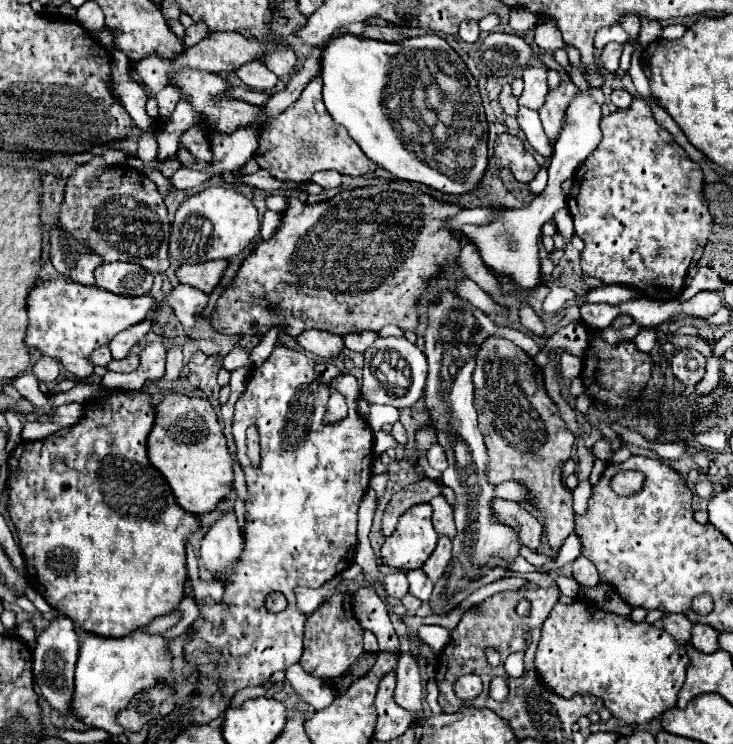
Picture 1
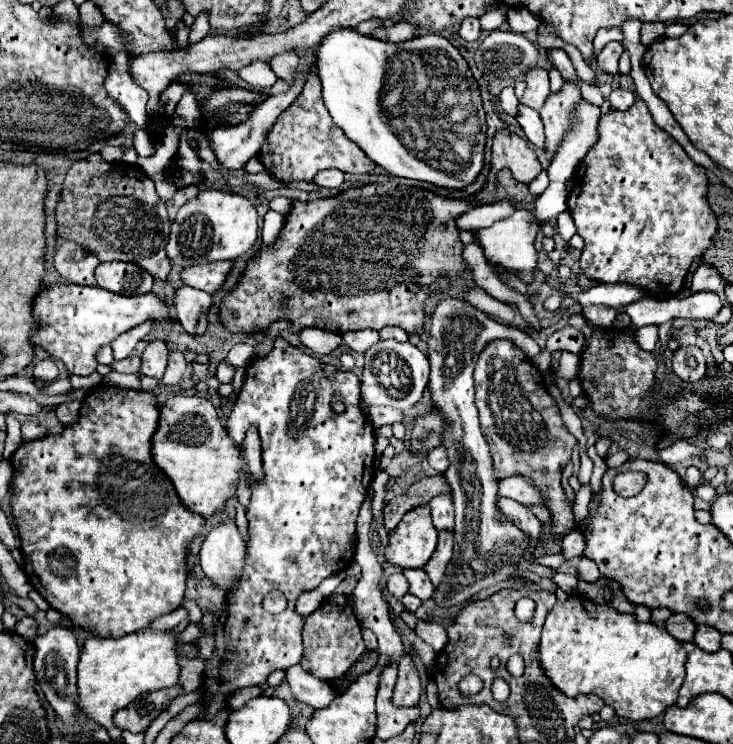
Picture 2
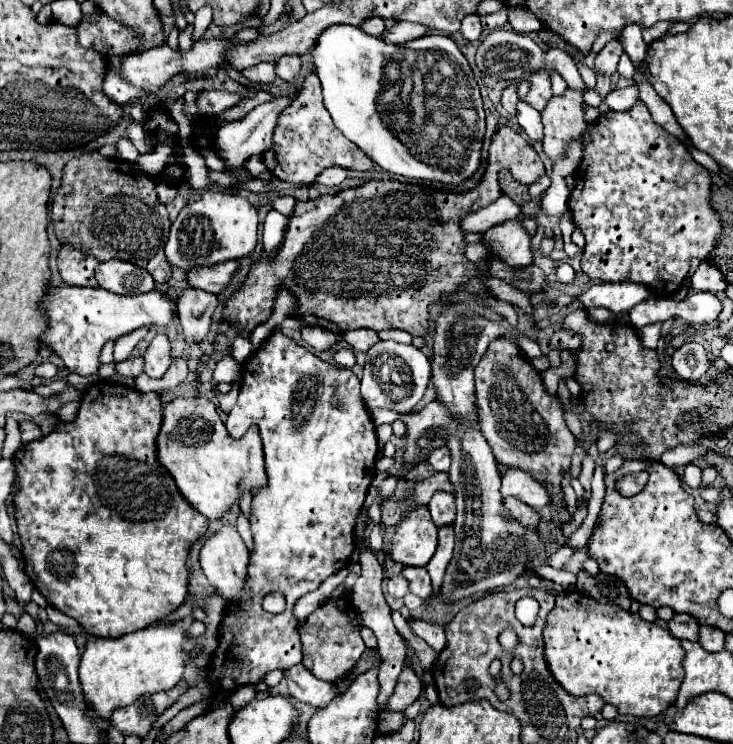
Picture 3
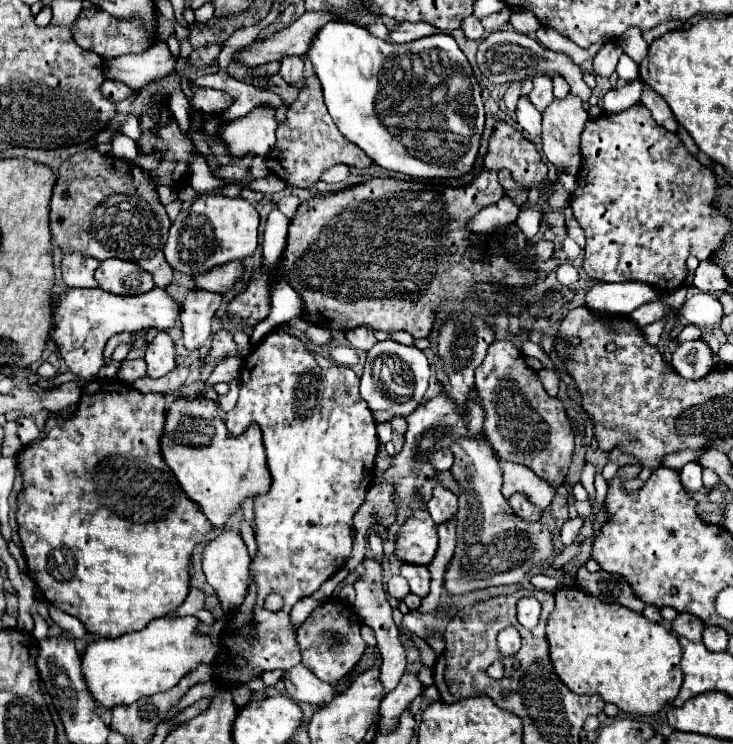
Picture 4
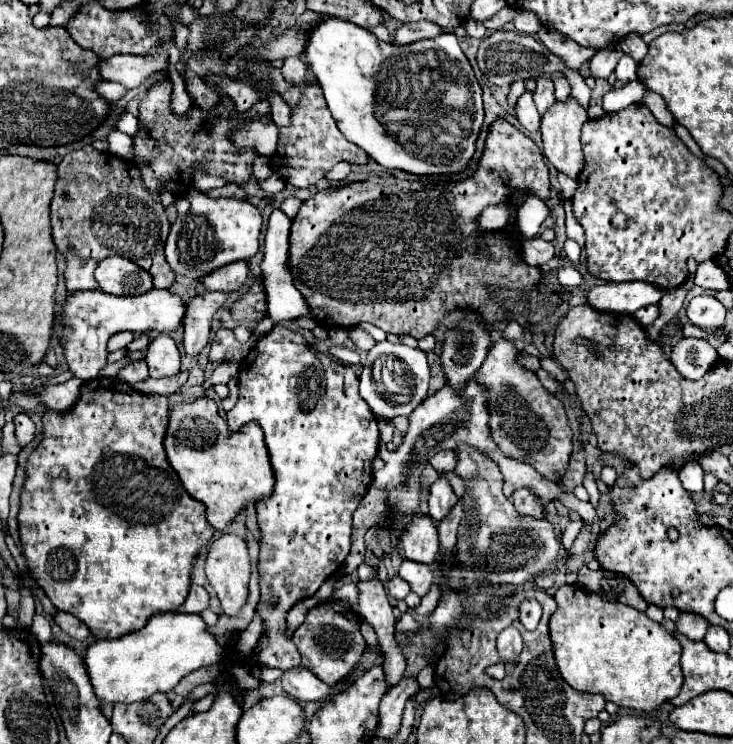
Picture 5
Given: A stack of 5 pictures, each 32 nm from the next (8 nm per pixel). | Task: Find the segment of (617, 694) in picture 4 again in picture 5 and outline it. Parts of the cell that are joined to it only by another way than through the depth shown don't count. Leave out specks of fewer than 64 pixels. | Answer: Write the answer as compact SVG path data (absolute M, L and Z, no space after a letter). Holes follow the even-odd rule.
M564 584L556 590L556 612L548 622L550 640L554 646L556 666L560 668L560 676L576 688L578 692L602 694L606 702L614 702L620 708L636 710L636 712L652 712L658 710L664 702L672 700L682 688L682 670L680 670L680 642L670 634L662 624L650 620L644 612L638 612L620 602L606 602L600 596L586 592L580 586Z

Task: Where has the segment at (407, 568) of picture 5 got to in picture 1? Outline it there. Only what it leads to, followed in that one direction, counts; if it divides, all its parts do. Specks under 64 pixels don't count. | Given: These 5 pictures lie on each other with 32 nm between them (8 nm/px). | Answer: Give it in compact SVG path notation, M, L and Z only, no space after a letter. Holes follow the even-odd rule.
M410 570L410 572L406 572L406 576L408 576L408 582L410 582L410 594L420 598L422 602L426 602L430 598L432 586L434 586L428 580L428 576L422 570Z

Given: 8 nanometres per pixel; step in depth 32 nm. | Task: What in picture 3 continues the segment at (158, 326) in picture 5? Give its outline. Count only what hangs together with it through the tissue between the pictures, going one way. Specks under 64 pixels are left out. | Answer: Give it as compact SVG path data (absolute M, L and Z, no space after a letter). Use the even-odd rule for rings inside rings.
M60 286L46 292L44 302L40 302L40 310L46 314L48 326L38 340L42 342L42 346L60 356L70 372L76 372L80 376L98 372L98 354L106 342L140 326L166 326L174 320L174 302L170 302L158 290L138 296L120 296L102 288Z

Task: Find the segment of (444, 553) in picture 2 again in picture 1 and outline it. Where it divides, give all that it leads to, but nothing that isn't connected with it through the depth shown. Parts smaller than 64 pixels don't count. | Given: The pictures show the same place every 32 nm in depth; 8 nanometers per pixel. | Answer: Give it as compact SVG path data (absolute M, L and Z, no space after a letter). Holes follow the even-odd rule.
M440 536L434 552L432 552L430 558L428 558L428 562L422 566L422 572L424 572L432 582L436 582L436 580L442 576L446 564L450 562L450 550L452 550L452 540L446 538L446 536Z

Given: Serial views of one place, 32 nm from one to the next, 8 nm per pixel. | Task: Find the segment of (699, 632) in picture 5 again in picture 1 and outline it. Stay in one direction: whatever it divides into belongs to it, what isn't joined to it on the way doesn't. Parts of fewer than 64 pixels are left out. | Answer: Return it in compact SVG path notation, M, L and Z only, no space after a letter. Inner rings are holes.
M666 614L666 616L662 618L662 626L664 626L664 630L666 630L670 636L674 636L678 642L684 642L684 644L690 642L692 622L690 622L686 616Z

